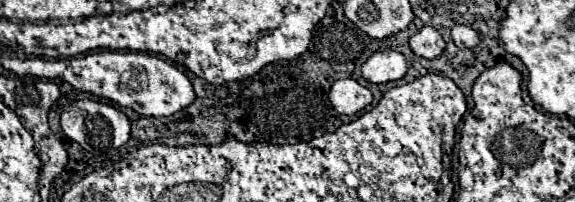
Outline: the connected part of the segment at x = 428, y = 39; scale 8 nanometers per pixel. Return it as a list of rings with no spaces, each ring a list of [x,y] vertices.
[[[423,27],[419,33],[411,35],[409,39],[409,45],[411,45],[411,51],[419,57],[427,57],[427,59],[433,59],[433,57],[439,57],[445,49],[445,41],[443,37],[439,35],[439,31],[435,31],[433,27]]]

